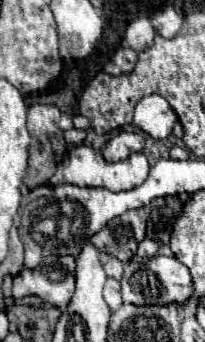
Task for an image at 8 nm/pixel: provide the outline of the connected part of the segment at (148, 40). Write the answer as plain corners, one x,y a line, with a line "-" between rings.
137,18
127,26
125,42
135,52
141,52
141,50
145,50
145,46
151,46
153,38
155,38
155,30
153,30
149,18

